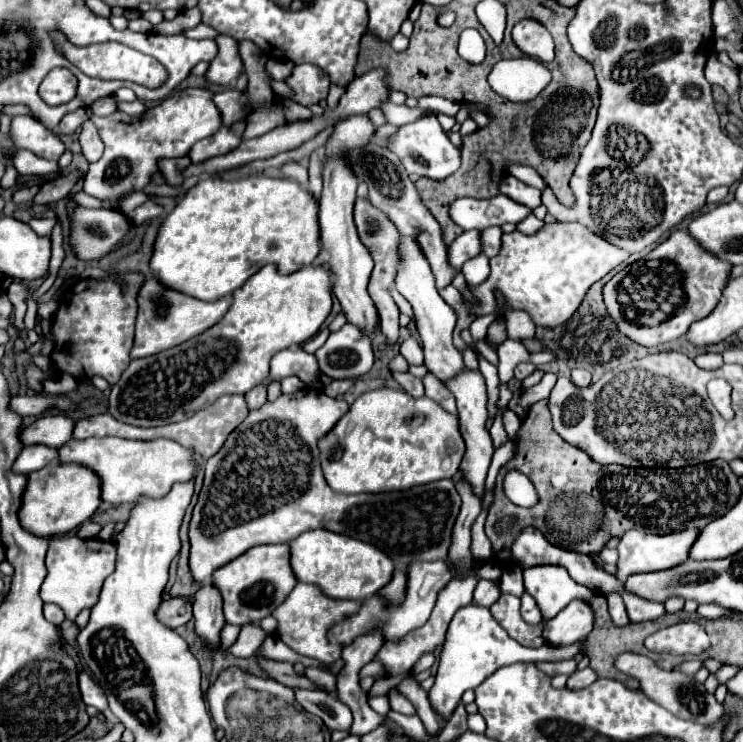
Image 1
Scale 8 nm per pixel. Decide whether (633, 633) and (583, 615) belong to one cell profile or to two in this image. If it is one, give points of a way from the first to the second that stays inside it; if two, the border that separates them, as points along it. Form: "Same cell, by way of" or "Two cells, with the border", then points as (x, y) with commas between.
Two cells, with the border (586, 640), (586, 638), (589, 636), (589, 633), (593, 630), (594, 627), (594, 611), (591, 607), (591, 604), (588, 601)

